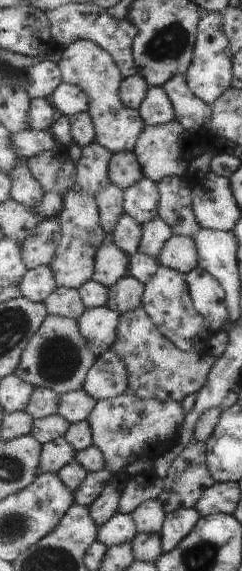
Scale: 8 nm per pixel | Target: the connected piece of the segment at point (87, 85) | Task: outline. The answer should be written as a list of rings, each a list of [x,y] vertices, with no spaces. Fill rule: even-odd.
[[[79,40],[63,50],[59,66],[64,74],[64,82],[81,86],[90,95],[89,113],[96,126],[97,142],[113,154],[136,152],[138,140],[146,129],[146,119],[140,110],[133,110],[123,102],[122,86],[126,78],[115,58],[92,40]]]

